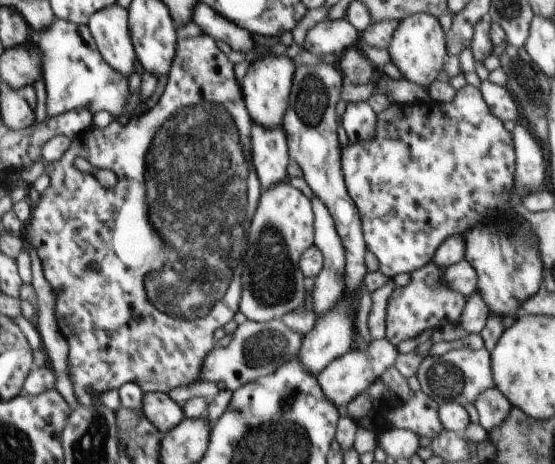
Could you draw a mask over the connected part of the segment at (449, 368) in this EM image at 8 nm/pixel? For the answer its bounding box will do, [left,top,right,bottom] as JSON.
[417,347,495,404]

